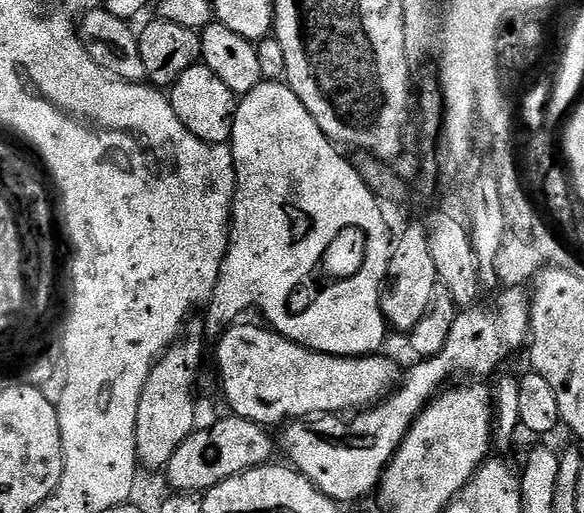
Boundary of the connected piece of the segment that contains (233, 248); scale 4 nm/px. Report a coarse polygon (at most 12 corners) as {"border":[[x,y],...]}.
{"border":[[285,81],[241,95],[205,307],[381,351],[383,203]]}

